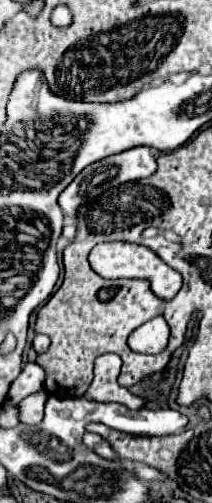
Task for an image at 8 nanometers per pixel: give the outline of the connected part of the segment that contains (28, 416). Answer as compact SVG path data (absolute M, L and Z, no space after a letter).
M39 390L35 394L29 394L27 398L23 398L17 404L19 410L19 422L27 422L27 424L39 424L43 420L43 406L47 402L49 394L47 390Z

